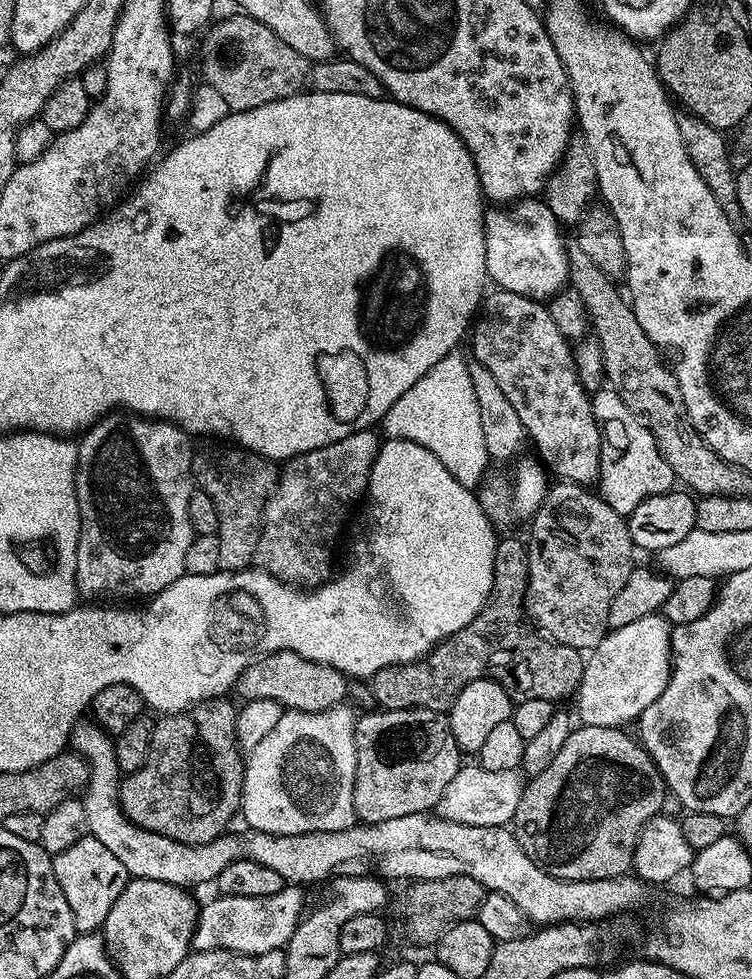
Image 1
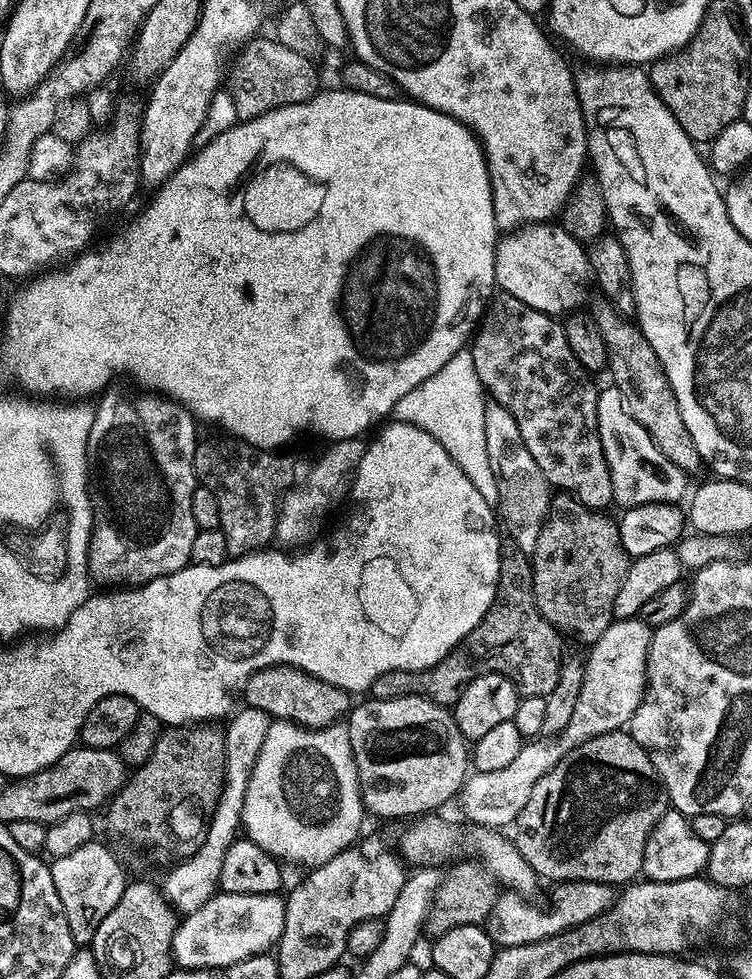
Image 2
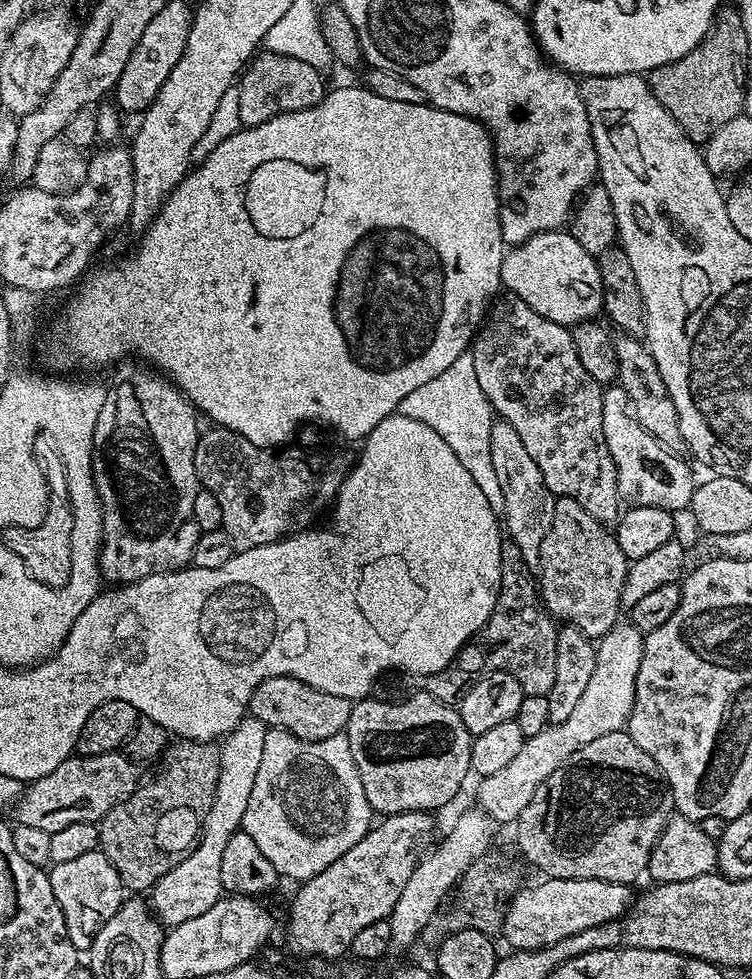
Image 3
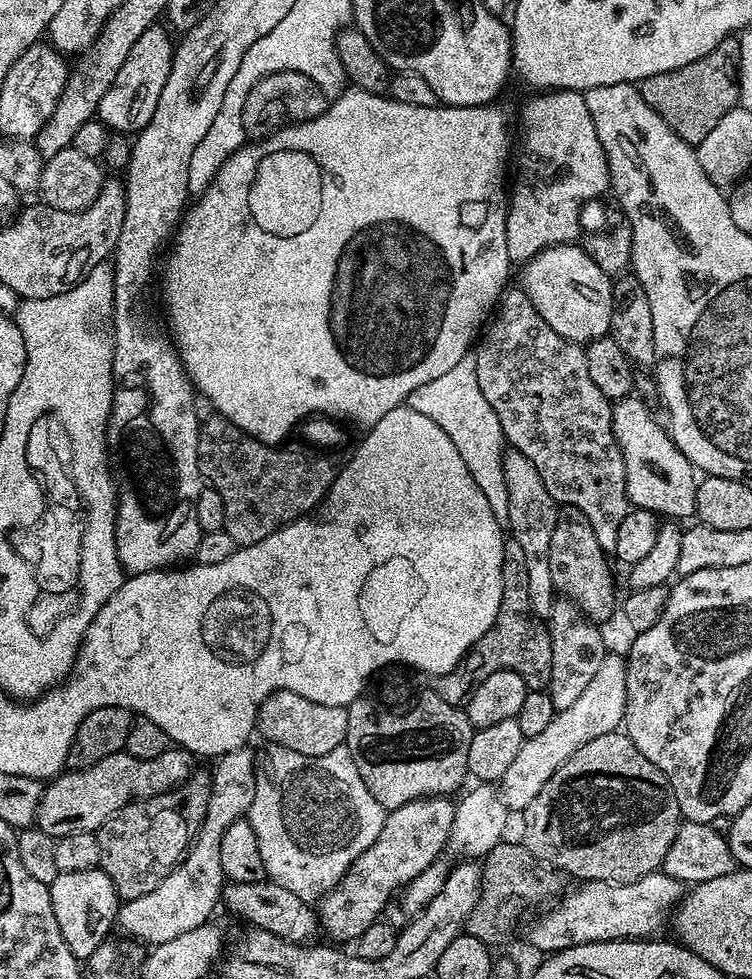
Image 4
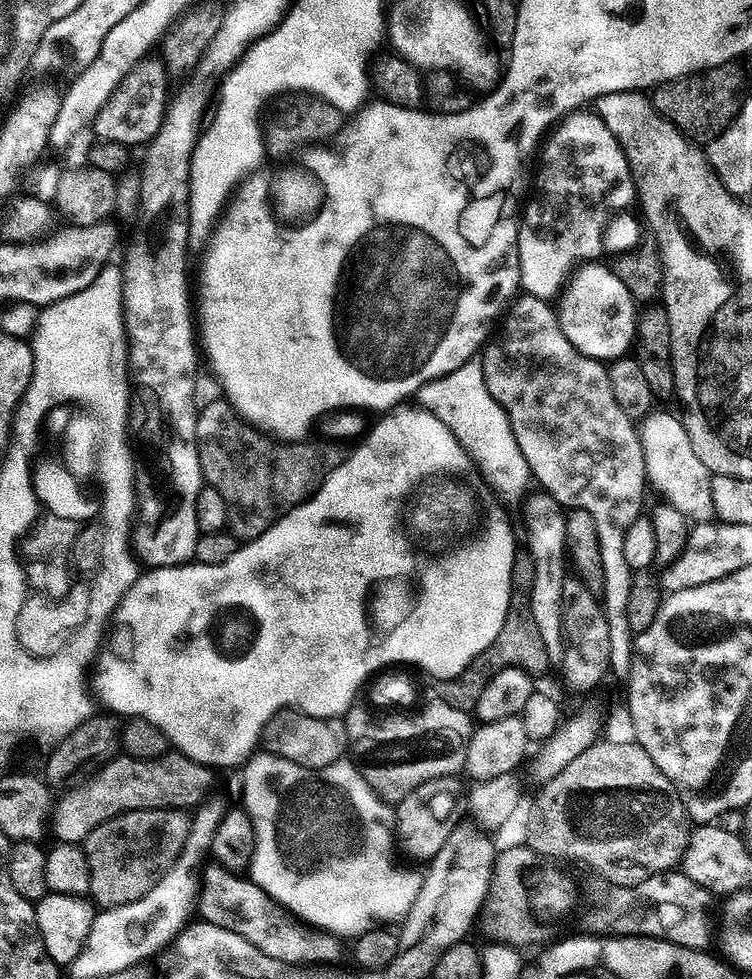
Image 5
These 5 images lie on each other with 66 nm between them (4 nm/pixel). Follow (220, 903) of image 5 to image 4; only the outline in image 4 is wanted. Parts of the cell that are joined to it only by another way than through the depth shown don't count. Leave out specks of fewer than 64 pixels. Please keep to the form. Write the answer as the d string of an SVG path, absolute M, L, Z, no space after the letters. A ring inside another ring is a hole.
M267 879L246 884L225 883L222 891L223 907L228 907L234 915L253 929L281 936L291 944L303 944L313 939L318 932L318 916L298 894L273 884Z

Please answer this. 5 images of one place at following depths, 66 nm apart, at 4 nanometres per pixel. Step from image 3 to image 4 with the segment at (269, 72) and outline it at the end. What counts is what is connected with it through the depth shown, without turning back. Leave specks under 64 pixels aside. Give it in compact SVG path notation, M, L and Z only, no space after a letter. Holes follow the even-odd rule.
M278 72L261 78L246 98L242 110L242 126L245 137L259 142L272 135L277 128L289 124L301 124L322 115L328 109L330 100L306 74L298 72Z

